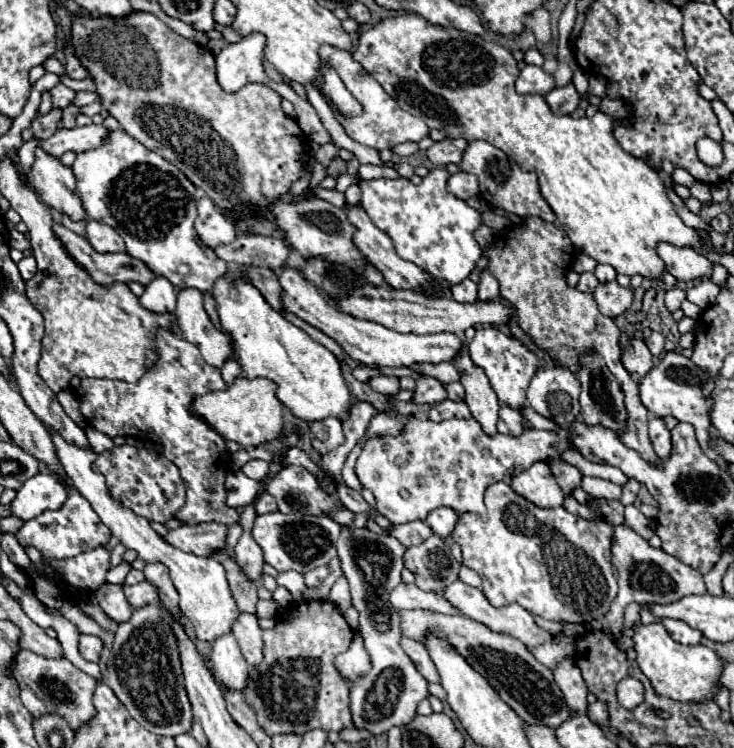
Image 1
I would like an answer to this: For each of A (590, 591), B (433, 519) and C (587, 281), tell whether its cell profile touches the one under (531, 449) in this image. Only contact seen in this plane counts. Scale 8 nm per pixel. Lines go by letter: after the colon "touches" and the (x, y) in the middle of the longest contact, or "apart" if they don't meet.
A: touches (483, 498)
B: touches (440, 506)
C: apart

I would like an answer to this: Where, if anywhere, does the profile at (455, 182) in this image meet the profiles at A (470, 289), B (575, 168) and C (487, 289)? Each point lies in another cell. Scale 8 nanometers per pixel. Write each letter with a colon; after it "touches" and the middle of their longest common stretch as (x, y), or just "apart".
A: apart
B: apart
C: apart

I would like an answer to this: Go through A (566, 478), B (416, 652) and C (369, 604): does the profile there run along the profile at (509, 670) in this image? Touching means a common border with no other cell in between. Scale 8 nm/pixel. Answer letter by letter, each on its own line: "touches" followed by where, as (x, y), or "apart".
A: apart
B: touches (412, 639)
C: touches (399, 622)

